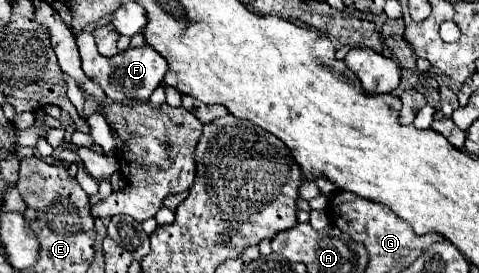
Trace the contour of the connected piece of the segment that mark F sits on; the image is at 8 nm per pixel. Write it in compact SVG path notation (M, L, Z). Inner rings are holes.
M82 31L76 35L76 43L78 43L78 49L80 49L80 57L82 57L82 69L88 77L92 77L94 81L98 81L104 89L104 93L108 95L110 101L148 101L150 93L162 83L164 75L166 75L166 59L150 49L150 45L144 45L144 47L130 47L114 57L104 57L98 53L96 49L96 41L92 37L92 33L88 31Z

